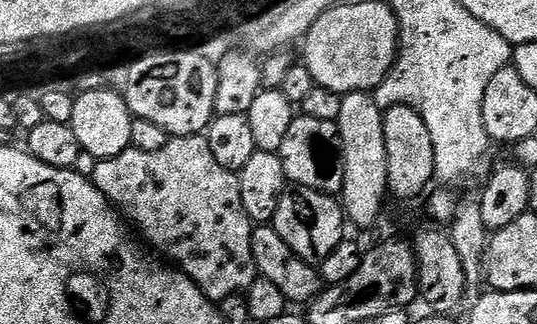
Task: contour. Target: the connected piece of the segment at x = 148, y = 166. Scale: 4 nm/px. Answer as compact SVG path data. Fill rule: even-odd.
M207 136L173 137L162 151L138 151L130 147L93 165L96 166L90 172L90 180L96 190L133 226L136 224L140 228L139 236L144 236L157 249L157 254L165 253L167 260L191 279L209 301L219 303L230 295L244 293L256 282L258 274L252 250L254 223L246 215L246 207L242 207L240 178L214 159Z

